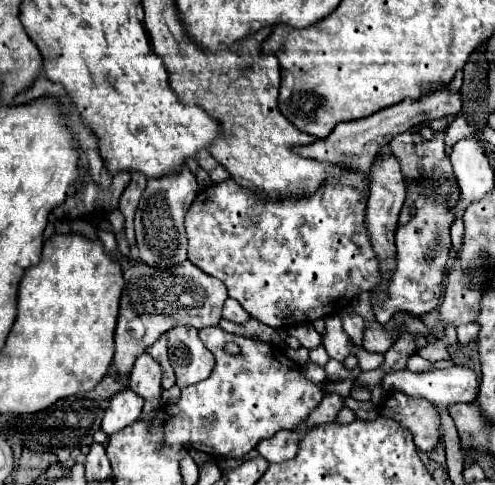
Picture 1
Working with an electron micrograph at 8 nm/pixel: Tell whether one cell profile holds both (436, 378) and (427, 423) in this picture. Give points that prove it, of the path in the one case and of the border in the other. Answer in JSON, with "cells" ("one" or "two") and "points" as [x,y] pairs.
{"cells":"two","points":[[388,392],[404,393],[404,396],[423,398],[424,400],[429,401],[429,403],[436,405],[438,407],[438,410]]}

